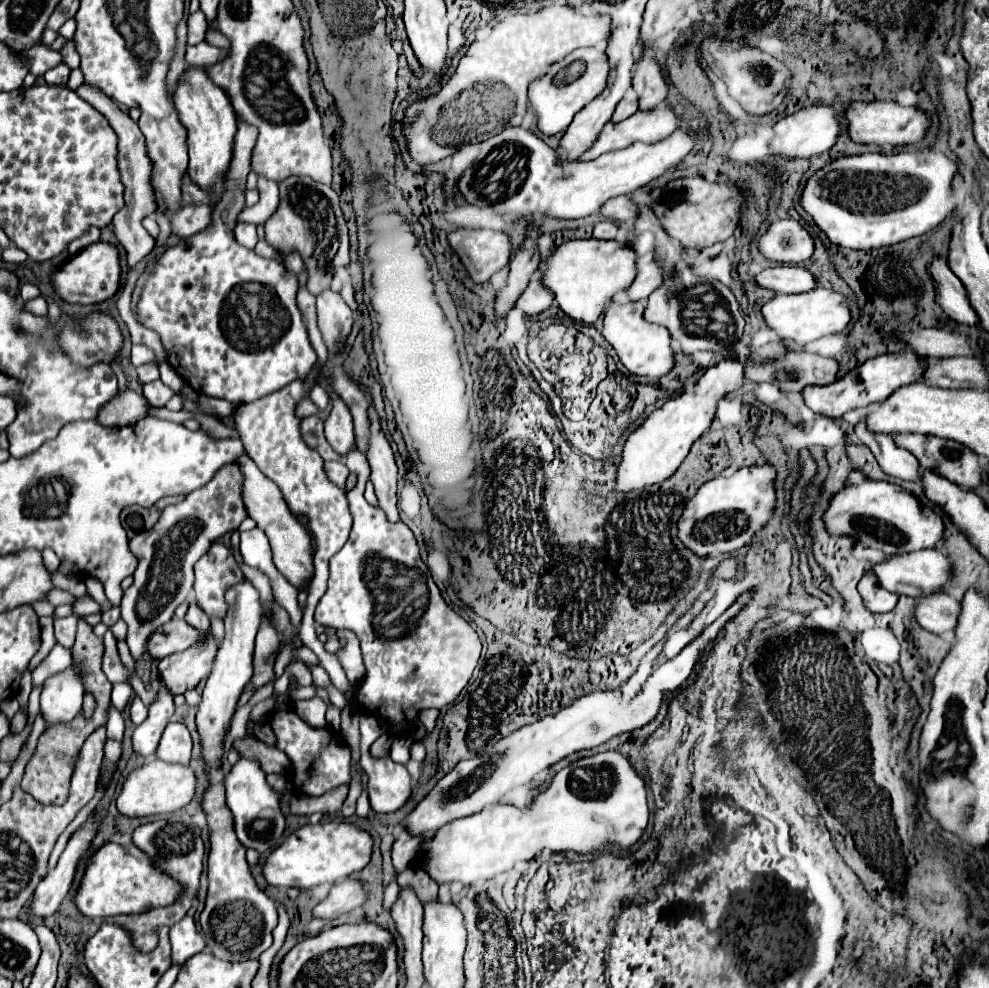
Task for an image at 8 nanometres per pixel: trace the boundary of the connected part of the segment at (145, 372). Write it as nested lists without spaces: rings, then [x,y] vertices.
[[[150,362],[150,364],[142,364],[138,368],[138,376],[142,382],[152,382],[152,380],[160,378],[160,372],[158,372],[158,366],[154,362]]]

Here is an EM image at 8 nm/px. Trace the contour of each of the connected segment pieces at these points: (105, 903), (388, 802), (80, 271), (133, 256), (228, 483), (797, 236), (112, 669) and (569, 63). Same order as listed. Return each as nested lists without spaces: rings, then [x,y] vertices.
[[[116,842],[104,844],[86,868],[76,894],[76,904],[82,914],[90,918],[110,918],[120,914],[142,914],[150,908],[164,908],[174,904],[182,896],[182,884],[178,884],[134,844],[120,846]]]
[[[362,752],[360,766],[368,774],[368,798],[374,812],[394,812],[410,796],[410,774],[392,758],[374,758]]]
[[[98,242],[90,244],[78,256],[72,256],[70,260],[64,262],[54,274],[52,274],[52,284],[60,298],[70,304],[98,304],[108,298],[112,298],[118,288],[120,288],[120,256],[114,244],[110,242]]]
[[[82,84],[80,88],[76,88],[76,94],[82,100],[86,100],[88,104],[92,104],[100,114],[104,114],[104,118],[110,122],[110,126],[118,134],[118,168],[120,168],[122,184],[126,186],[126,192],[124,192],[126,204],[114,216],[114,234],[118,236],[120,244],[128,252],[128,264],[140,264],[154,250],[154,238],[142,228],[140,222],[142,222],[144,216],[148,216],[148,214],[152,214],[156,210],[156,200],[154,200],[154,192],[152,192],[152,186],[150,186],[152,164],[150,164],[150,160],[146,156],[144,136],[142,136],[138,124],[132,122],[130,116],[126,112],[122,112],[108,96],[98,92],[98,88],[90,88],[90,84]]]
[[[234,464],[222,466],[212,476],[212,480],[208,484],[190,492],[182,502],[168,506],[152,530],[140,532],[130,540],[130,550],[138,558],[138,568],[134,572],[134,584],[124,592],[124,598],[120,604],[120,616],[128,624],[126,642],[128,642],[128,648],[130,648],[130,654],[134,660],[140,660],[146,654],[146,640],[150,638],[150,632],[154,632],[154,628],[160,628],[162,624],[166,624],[172,618],[174,610],[184,600],[188,600],[192,596],[192,584],[194,584],[192,566],[200,560],[200,556],[208,550],[208,546],[214,540],[222,538],[230,530],[236,530],[240,526],[240,522],[248,516],[244,510],[240,492],[238,492],[240,484],[242,484],[242,476],[240,476],[238,468]]]
[[[796,220],[774,222],[764,236],[758,238],[760,252],[780,264],[798,264],[814,254],[814,238]]]
[[[108,630],[104,634],[104,658],[102,658],[102,672],[108,676],[110,682],[126,682],[126,668],[122,666],[120,658],[118,658],[118,650],[116,650],[116,638],[114,634]]]
[[[578,48],[572,54],[568,54],[564,60],[556,62],[548,74],[530,86],[530,104],[536,110],[538,116],[538,128],[542,134],[558,134],[564,132],[576,112],[580,112],[590,100],[598,98],[606,90],[610,76],[610,64],[604,48]]]

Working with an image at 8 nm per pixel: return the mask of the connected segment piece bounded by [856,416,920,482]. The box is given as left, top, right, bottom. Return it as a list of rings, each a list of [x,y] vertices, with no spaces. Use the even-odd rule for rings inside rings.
[[[862,416],[860,422],[856,424],[856,436],[860,438],[860,442],[864,442],[874,452],[882,470],[886,470],[886,474],[890,474],[894,478],[918,482],[918,476],[920,476],[918,460],[910,452],[906,452],[906,448],[898,448],[894,444],[894,436],[870,432],[866,428],[864,420],[866,420],[866,416]]]

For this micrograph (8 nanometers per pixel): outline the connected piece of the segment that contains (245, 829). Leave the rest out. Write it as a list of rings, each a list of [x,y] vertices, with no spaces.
[[[240,758],[240,762],[232,766],[232,772],[226,778],[226,806],[234,816],[234,832],[242,846],[252,848],[260,854],[268,854],[272,848],[280,844],[286,820],[280,812],[280,798],[266,784],[264,772],[260,770],[258,762]]]

